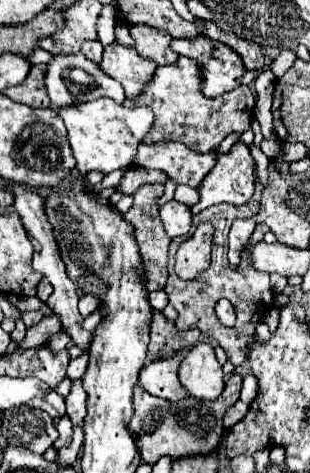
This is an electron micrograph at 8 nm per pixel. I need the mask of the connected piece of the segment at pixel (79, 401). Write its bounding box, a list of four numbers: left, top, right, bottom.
[66,381,86,425]

